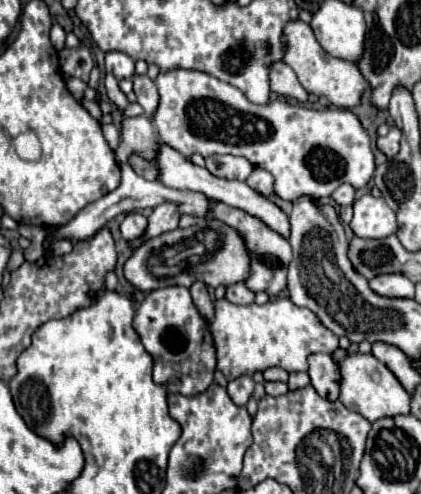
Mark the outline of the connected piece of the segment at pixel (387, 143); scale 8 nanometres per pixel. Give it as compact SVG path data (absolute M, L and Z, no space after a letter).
M393 126L387 136L377 138L377 148L379 148L387 158L393 158L393 156L399 152L399 142L401 142L401 132L399 132L399 128Z

